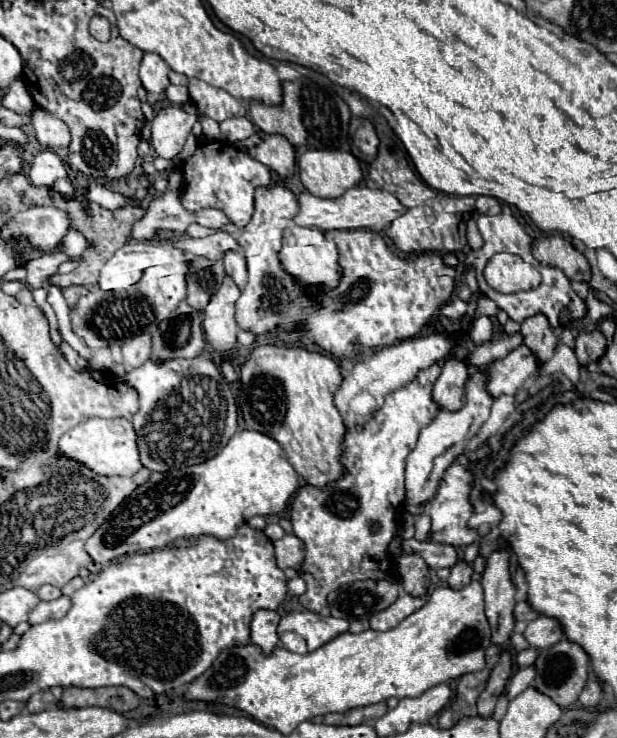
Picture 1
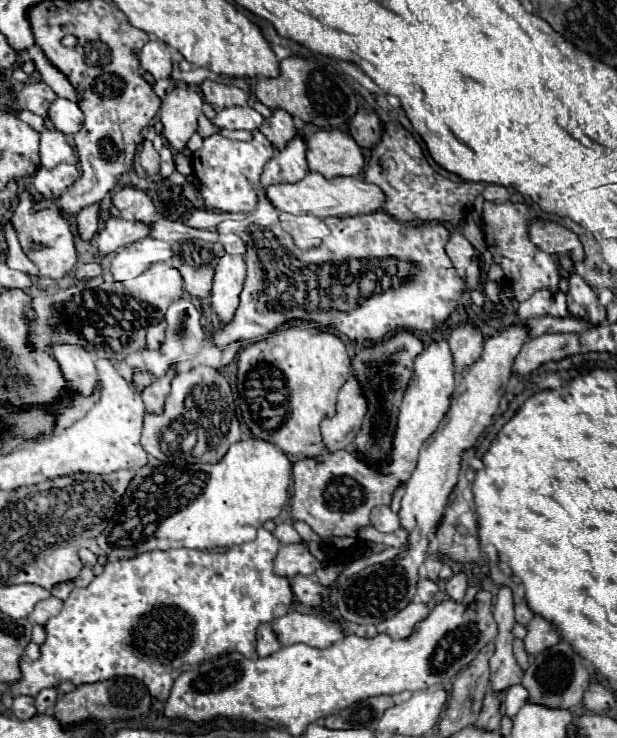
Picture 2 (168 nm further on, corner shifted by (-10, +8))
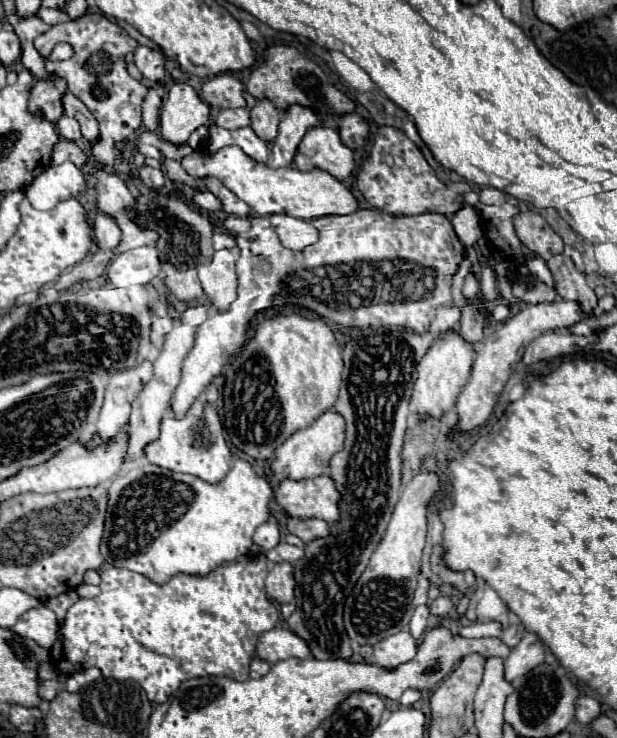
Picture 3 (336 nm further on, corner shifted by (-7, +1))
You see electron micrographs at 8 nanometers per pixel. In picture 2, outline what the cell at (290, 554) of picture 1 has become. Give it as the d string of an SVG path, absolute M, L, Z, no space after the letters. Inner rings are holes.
M284 545L274 559L274 571L280 577L314 575L318 567L320 563L308 553L304 545Z

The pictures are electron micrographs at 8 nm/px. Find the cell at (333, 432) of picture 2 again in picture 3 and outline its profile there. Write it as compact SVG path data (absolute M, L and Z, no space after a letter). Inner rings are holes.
M327 410L323 412L309 428L295 432L289 440L285 440L277 450L275 458L271 462L271 468L277 474L287 474L293 480L303 480L303 478L315 478L317 474L327 474L329 472L329 460L333 454L341 452L345 442L345 420L339 412Z

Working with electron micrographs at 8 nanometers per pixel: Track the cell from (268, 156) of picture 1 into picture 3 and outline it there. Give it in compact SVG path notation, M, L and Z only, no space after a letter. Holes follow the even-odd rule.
M261 100L249 114L251 114L251 128L255 130L255 134L265 142L275 142L281 112L269 100Z

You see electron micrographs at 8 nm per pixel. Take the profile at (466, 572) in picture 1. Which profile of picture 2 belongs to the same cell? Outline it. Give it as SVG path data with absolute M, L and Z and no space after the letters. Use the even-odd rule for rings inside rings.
M458 573L458 575L454 575L452 579L446 581L446 589L444 591L446 591L448 599L460 603L464 593L466 593L466 589L468 589L468 577L464 573Z

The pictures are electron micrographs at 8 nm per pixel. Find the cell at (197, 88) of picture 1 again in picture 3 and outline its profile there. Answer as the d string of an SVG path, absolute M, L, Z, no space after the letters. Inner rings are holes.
M221 74L203 84L201 98L213 108L237 108L245 106L243 84L231 74Z

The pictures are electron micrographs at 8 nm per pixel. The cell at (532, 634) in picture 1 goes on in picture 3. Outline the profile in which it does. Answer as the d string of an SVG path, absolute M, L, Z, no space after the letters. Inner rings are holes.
M525 634L523 640L511 650L509 658L505 658L505 678L511 682L513 678L533 670L545 660L545 644L537 634Z

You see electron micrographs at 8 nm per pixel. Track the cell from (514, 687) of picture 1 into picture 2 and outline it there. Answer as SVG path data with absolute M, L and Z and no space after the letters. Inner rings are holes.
M514 685L504 695L504 715L514 719L514 715L520 711L520 707L526 703L528 691L522 685Z

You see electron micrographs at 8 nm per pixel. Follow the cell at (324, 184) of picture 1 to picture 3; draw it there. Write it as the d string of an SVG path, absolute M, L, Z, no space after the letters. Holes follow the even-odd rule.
M319 126L319 128L311 128L311 130L305 134L305 138L301 140L299 150L297 150L297 156L295 156L295 166L297 166L297 170L301 170L301 172L309 172L309 170L319 168L319 170L329 172L329 174L335 176L337 180L345 180L345 178L353 172L355 162L353 162L353 152L341 142L339 134L337 134L333 128L323 128L323 126Z

